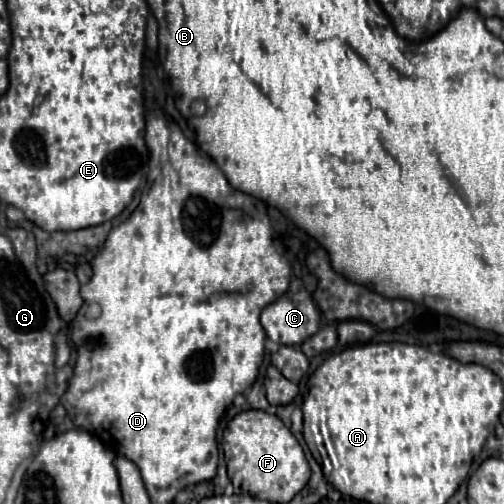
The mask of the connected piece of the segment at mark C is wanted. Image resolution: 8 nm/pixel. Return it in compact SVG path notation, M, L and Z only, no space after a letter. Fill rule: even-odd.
M299 279L291 283L291 289L267 305L261 313L261 325L267 337L281 345L301 345L307 337L319 329L321 315Z

